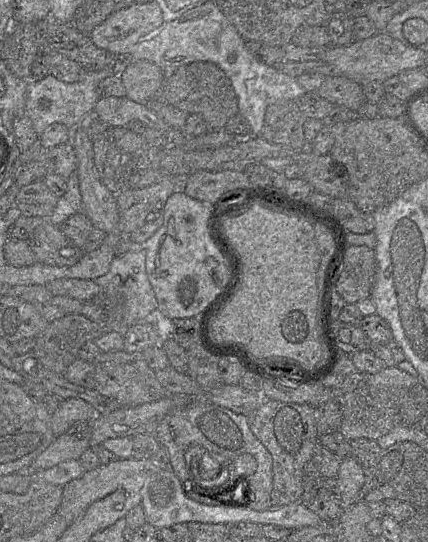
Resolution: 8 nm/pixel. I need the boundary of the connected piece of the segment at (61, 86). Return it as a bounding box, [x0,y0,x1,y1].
[24,64,120,142]

